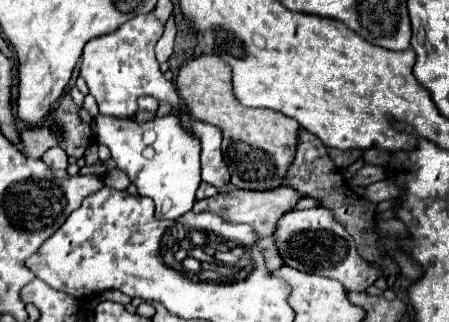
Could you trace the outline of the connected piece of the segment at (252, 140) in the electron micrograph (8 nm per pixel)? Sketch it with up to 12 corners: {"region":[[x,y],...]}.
{"region":[[201,54],[177,76],[195,120],[223,132],[231,184],[273,190],[299,124],[233,96],[231,68]]}

